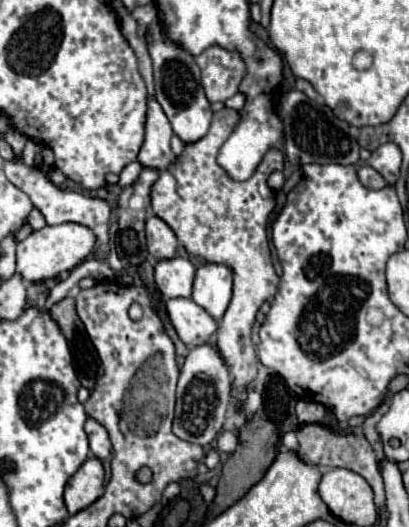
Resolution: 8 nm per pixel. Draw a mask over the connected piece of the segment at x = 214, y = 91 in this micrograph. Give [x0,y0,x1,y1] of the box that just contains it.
[196,47,246,103]

